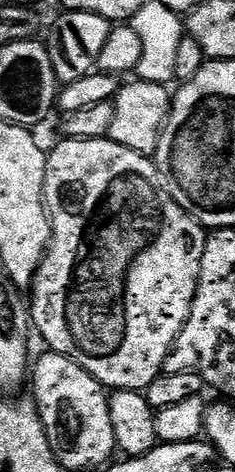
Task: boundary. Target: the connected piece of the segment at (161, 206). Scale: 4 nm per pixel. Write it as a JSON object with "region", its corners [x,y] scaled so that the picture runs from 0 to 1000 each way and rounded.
{"region":[[[464,290],[434,294],[289,294],[272,292],[268,303],[251,303],[234,314],[213,314],[200,331],[200,364],[191,367],[191,392],[183,394],[183,428],[200,441],[200,462],[217,466],[217,513],[200,517],[196,534],[174,553],[174,561],[157,570],[149,581],[149,593],[132,597],[123,610],[123,674],[140,686],[145,699],[166,699],[174,716],[200,725],[196,733],[213,742],[281,752],[311,765],[328,765],[328,773],[345,773],[374,786],[383,794],[413,805],[417,811],[434,811],[443,822],[485,824],[494,828],[600,828],[621,831],[626,820],[655,807],[655,803],[694,786],[694,769],[711,761],[715,748],[728,744],[728,733],[745,727],[745,716],[770,706],[770,697],[787,689],[787,680],[804,672],[813,661],[813,648],[830,636],[830,623],[838,621],[838,604],[847,602],[847,581],[855,578],[855,553],[864,551],[864,538],[872,536],[872,519],[881,517],[889,498],[872,487],[860,472],[847,472],[813,458],[813,453],[787,443],[770,443],[770,434],[753,434],[753,426],[736,426],[736,417],[706,411],[664,381],[677,379],[677,356],[660,352],[655,343],[630,331],[583,324],[566,316],[532,316],[515,307],[498,307]]]}

